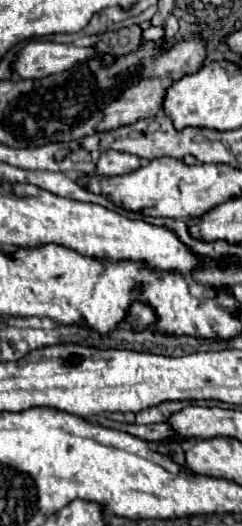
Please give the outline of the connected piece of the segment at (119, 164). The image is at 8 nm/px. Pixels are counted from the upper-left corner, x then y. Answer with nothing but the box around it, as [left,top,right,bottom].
[95,152,141,176]

